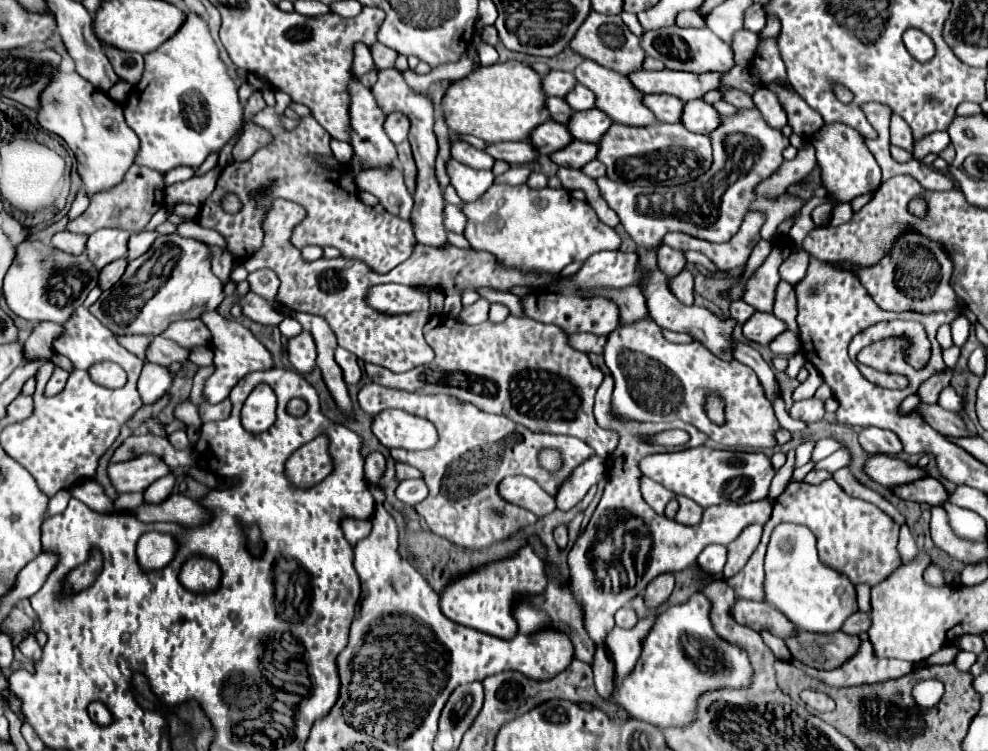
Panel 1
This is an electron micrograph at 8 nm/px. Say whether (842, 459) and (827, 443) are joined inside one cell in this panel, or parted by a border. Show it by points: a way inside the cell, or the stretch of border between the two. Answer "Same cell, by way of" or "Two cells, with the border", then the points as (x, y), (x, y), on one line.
Two cells, with the border (816, 464), (820, 462), (820, 460), (823, 460), (824, 458), (830, 456), (830, 454), (836, 452), (836, 450), (842, 448)

